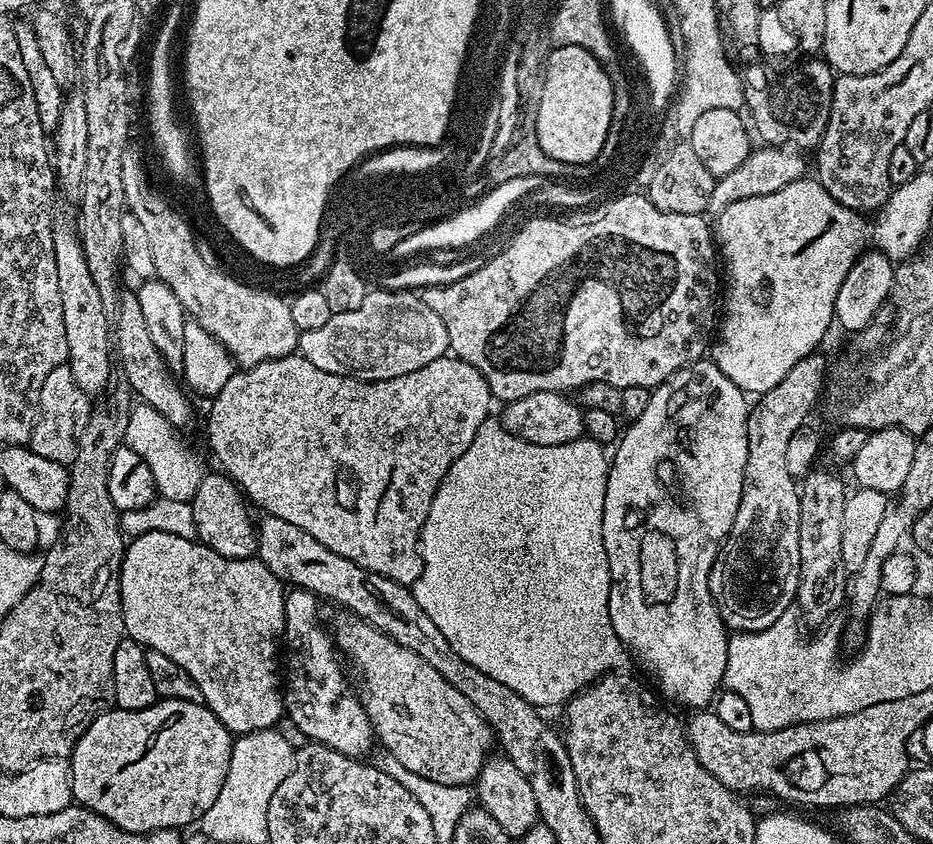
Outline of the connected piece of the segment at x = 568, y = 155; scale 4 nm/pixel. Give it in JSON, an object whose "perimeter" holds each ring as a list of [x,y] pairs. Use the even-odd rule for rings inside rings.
{"perimeter":[[[588,62],[580,70],[558,70],[550,80],[542,80],[536,101],[538,146],[563,164],[591,164],[606,142],[614,110],[612,84],[599,62]]]}

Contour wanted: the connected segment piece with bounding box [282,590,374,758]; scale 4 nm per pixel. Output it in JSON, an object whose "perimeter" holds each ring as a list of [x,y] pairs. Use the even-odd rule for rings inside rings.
{"perimeter":[[[292,590],[284,597],[284,635],[286,641],[286,656],[288,652],[288,664],[286,660],[286,679],[282,684],[284,694],[284,711],[291,727],[298,729],[303,737],[317,744],[325,744],[336,752],[341,752],[353,758],[363,757],[363,752],[374,746],[374,733],[370,718],[364,712],[364,705],[360,697],[348,685],[344,677],[345,665],[338,655],[338,649],[333,639],[320,629],[316,616],[317,597],[313,593],[303,590]]]}

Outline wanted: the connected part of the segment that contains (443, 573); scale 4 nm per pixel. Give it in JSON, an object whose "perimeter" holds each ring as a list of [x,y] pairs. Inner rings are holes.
{"perimeter":[[[489,418],[480,427],[478,434],[474,434],[474,442],[466,446],[464,453],[454,461],[442,478],[434,494],[434,502],[430,502],[430,514],[426,514],[426,522],[420,527],[419,549],[424,569],[416,583],[411,585],[418,606],[422,606],[422,610],[426,610],[426,615],[433,620],[434,626],[442,630],[442,635],[446,642],[450,642],[450,646],[454,646],[458,658],[470,662],[470,666],[494,678],[494,682],[510,686],[510,690],[514,690],[515,694],[521,695],[540,710],[545,710],[551,704],[567,702],[581,688],[596,683],[601,676],[615,673],[619,669],[616,667],[624,660],[624,652],[626,656],[626,645],[616,633],[608,609],[612,575],[602,538],[602,514],[606,506],[609,463],[605,445],[597,440],[581,438],[558,446],[538,446],[518,439],[507,432],[503,424]]]}

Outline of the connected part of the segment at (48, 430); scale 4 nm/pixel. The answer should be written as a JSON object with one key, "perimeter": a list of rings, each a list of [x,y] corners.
{"perimeter":[[[67,363],[50,370],[46,382],[42,382],[40,410],[27,447],[31,448],[34,454],[42,454],[42,458],[50,458],[50,462],[71,465],[76,456],[76,438],[80,435],[81,427],[88,423],[90,415],[88,400],[90,400],[89,393],[81,390],[78,382],[74,382],[74,374],[68,369]]]}

